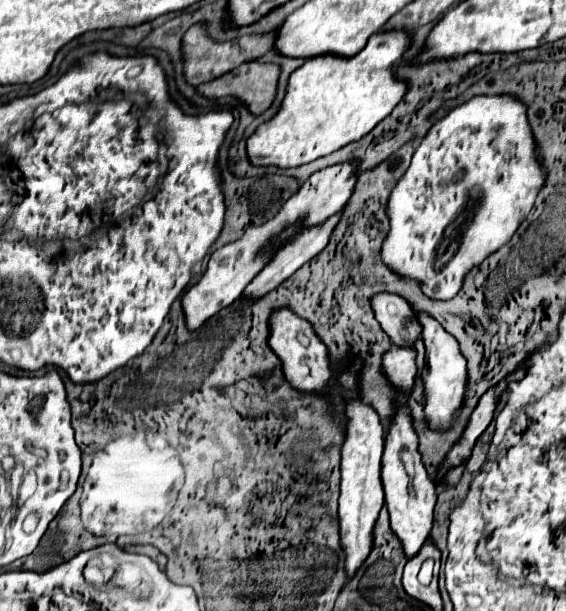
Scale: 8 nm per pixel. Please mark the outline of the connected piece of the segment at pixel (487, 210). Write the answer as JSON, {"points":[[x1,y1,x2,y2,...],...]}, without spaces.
{"points":[[509,93,475,95,451,109,421,139,409,169,391,191,387,201,389,231,381,259,397,277,417,281,431,299,451,299,459,293,463,277,515,235,547,181,547,169,537,157,539,149,527,121,527,105,517,99]]}

